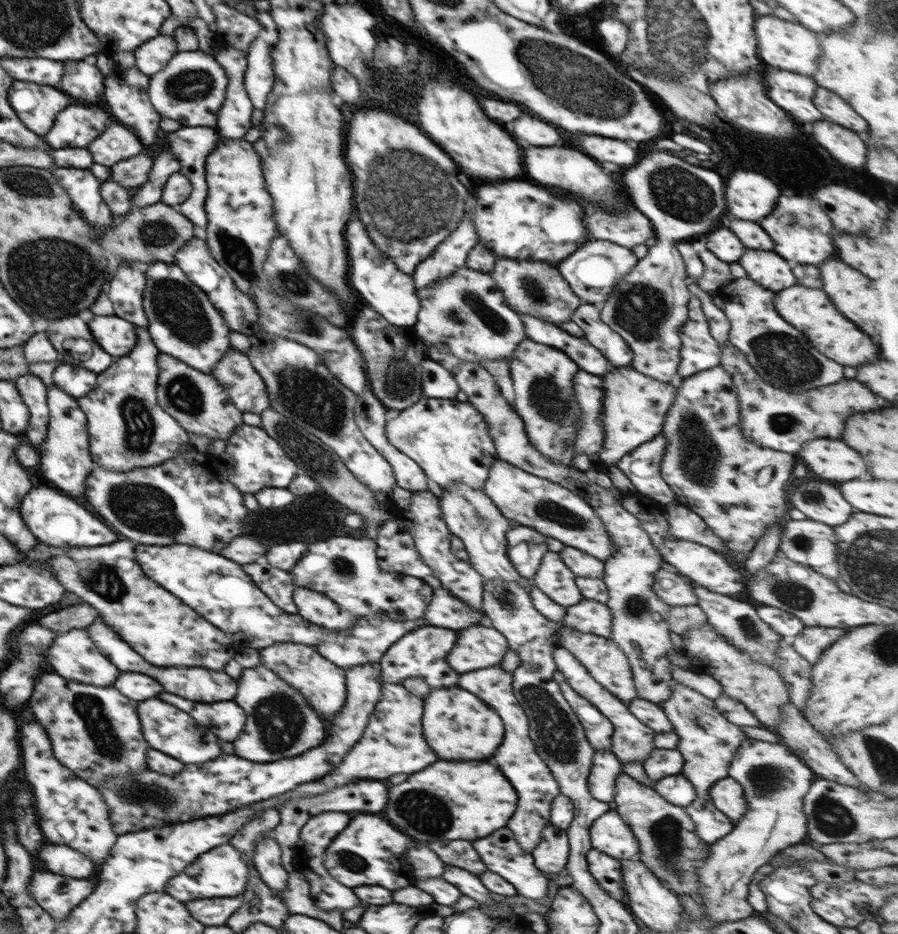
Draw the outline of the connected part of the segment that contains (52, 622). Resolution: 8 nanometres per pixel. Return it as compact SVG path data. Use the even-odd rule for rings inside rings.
M78 604L78 606L70 606L52 614L46 614L44 618L40 618L38 624L48 627L54 632L68 632L74 628L86 628L90 626L94 620L98 618L96 608L88 606L88 604Z

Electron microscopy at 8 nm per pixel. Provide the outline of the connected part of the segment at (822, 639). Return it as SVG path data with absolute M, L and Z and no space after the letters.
M805 626L799 635L790 639L791 645L801 657L804 657L808 662L815 665L824 650L832 646L836 642L836 639L844 636L848 629L852 628Z

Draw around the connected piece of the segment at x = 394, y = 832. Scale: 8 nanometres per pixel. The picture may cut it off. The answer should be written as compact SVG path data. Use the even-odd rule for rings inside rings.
M360 814L360 816L354 816L350 824L336 838L333 838L332 844L325 852L324 866L336 882L348 888L378 884L388 890L398 890L413 884L410 882L412 872L406 862L409 844L410 837L400 832L396 826L372 814Z

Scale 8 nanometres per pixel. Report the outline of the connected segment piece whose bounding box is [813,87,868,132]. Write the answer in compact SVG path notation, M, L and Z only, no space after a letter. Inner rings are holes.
M824 87L816 89L814 98L814 106L825 116L826 120L836 122L840 126L854 132L864 132L868 130L868 124L864 122L864 118L860 118L851 106L846 104L840 95L830 90L824 90Z

